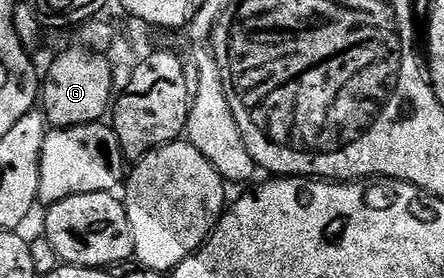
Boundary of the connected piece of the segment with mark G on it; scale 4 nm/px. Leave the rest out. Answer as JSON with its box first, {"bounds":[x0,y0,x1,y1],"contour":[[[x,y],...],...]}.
{"bounds":[42,48,113,128],"contour":[[[72,48],[69,52],[62,53],[49,66],[48,73],[46,71],[43,73],[42,111],[45,120],[52,128],[73,128],[79,124],[95,124],[103,121],[113,103],[111,82],[113,65],[104,57],[107,55],[84,48]]]}

